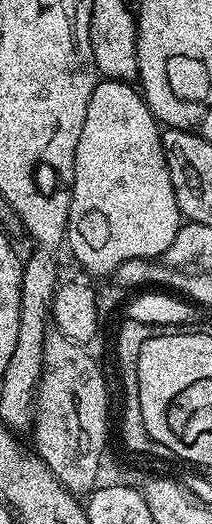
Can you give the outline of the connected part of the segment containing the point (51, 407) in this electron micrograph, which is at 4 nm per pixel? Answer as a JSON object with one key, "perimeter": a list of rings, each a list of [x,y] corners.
{"perimeter":[[[54,330],[47,335],[32,425],[36,455],[76,497],[93,492],[99,483],[98,467],[106,448],[106,419],[110,416],[106,376],[82,348],[79,341],[69,340],[63,332]]]}

